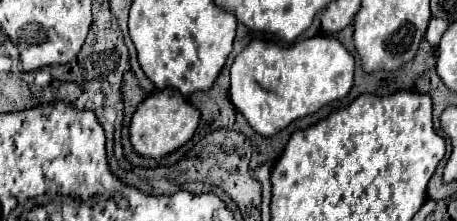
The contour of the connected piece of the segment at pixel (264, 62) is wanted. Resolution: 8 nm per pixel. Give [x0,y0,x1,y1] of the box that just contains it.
[231,36,355,136]

